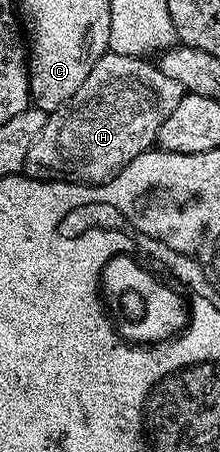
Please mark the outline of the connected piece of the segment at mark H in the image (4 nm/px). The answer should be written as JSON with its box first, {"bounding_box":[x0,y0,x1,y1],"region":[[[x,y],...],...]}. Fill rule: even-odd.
{"bounding_box":[24,53,186,185],"region":[[[104,53],[68,106],[46,116],[39,139],[27,151],[24,176],[40,181],[102,185],[119,175],[131,159],[154,148],[159,127],[179,107],[179,99],[186,91],[151,62],[131,55]]]}

